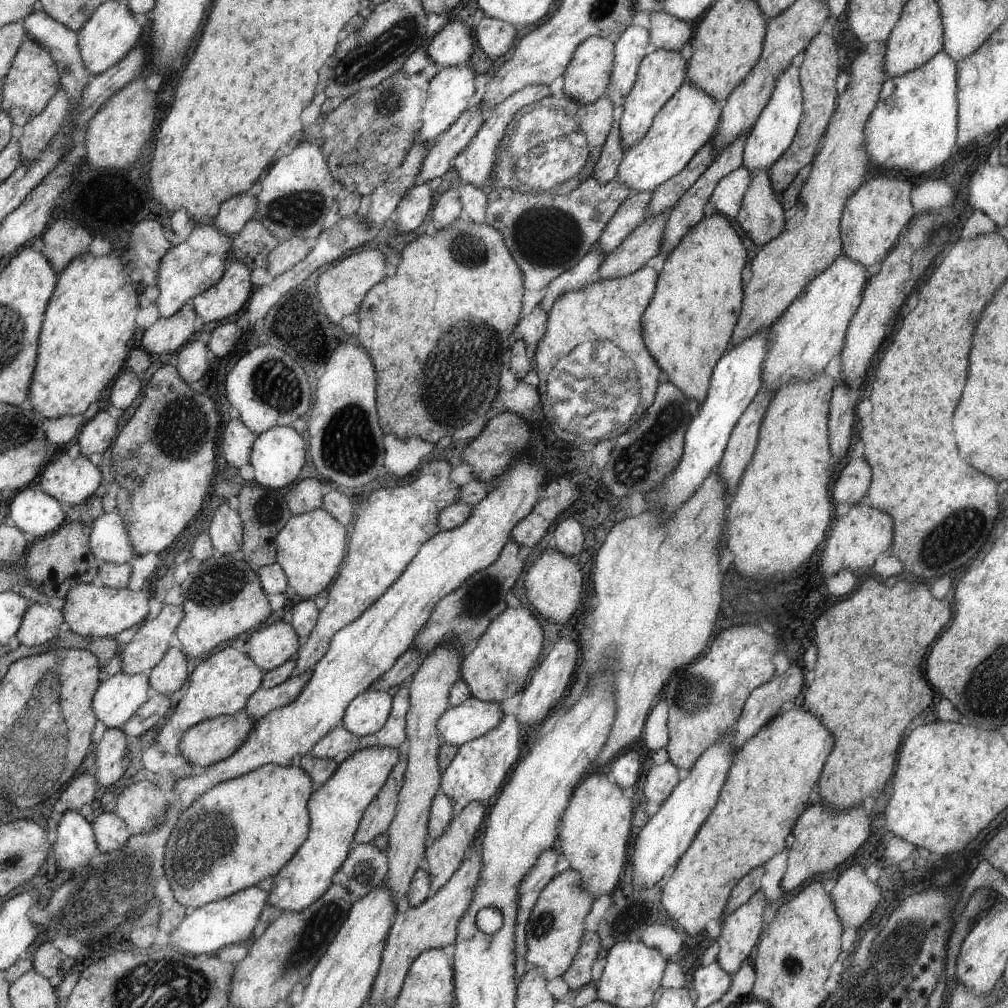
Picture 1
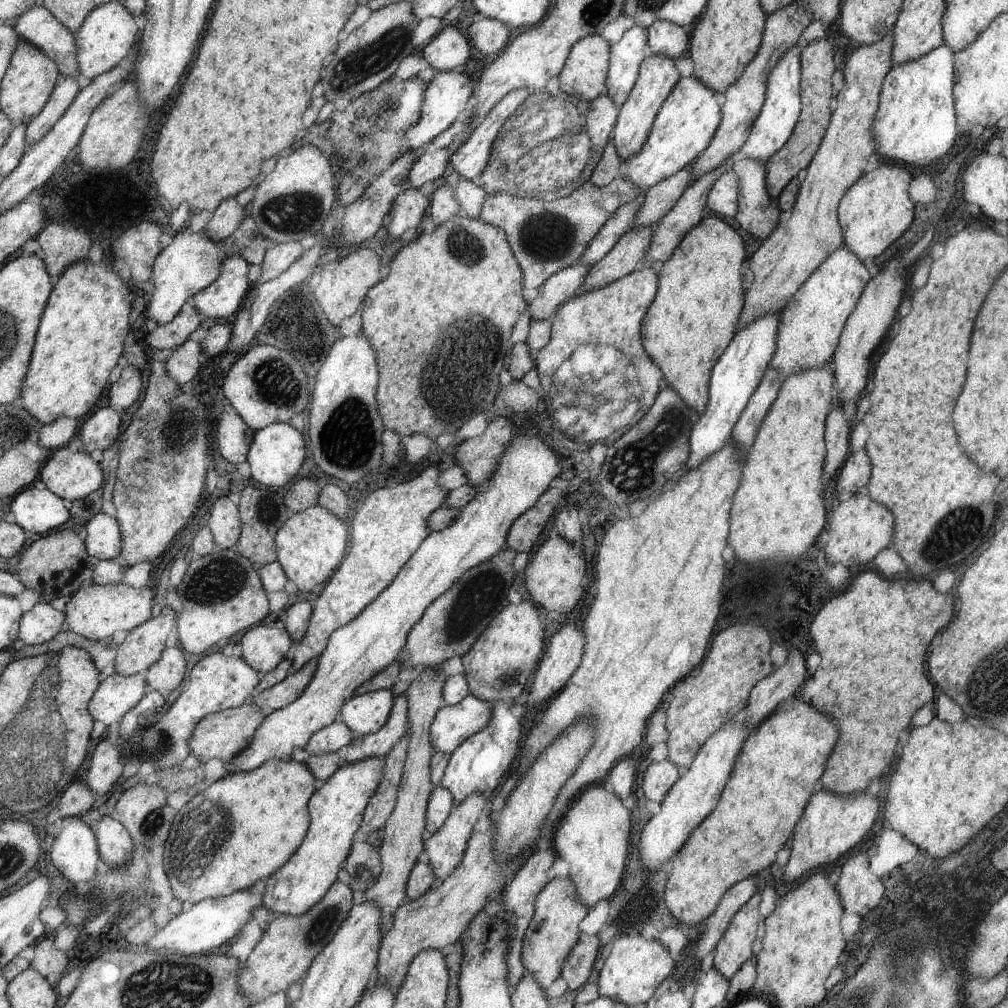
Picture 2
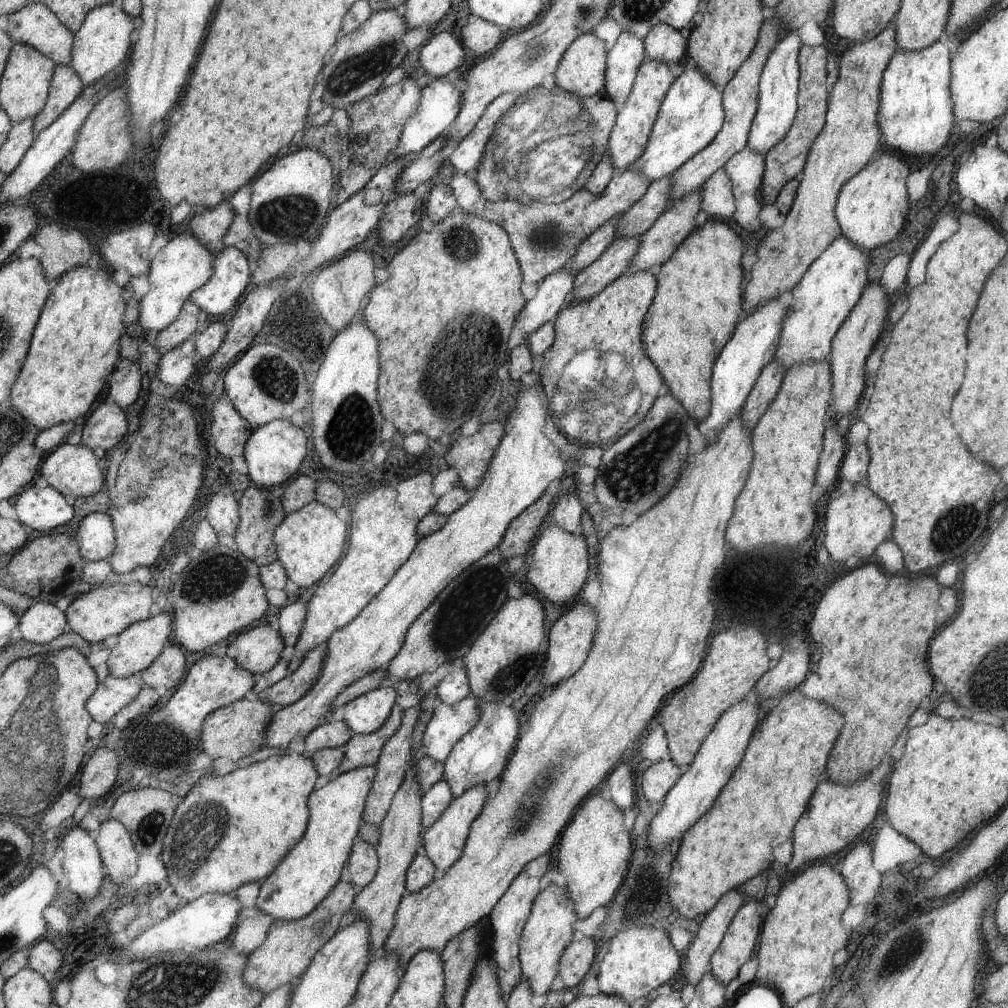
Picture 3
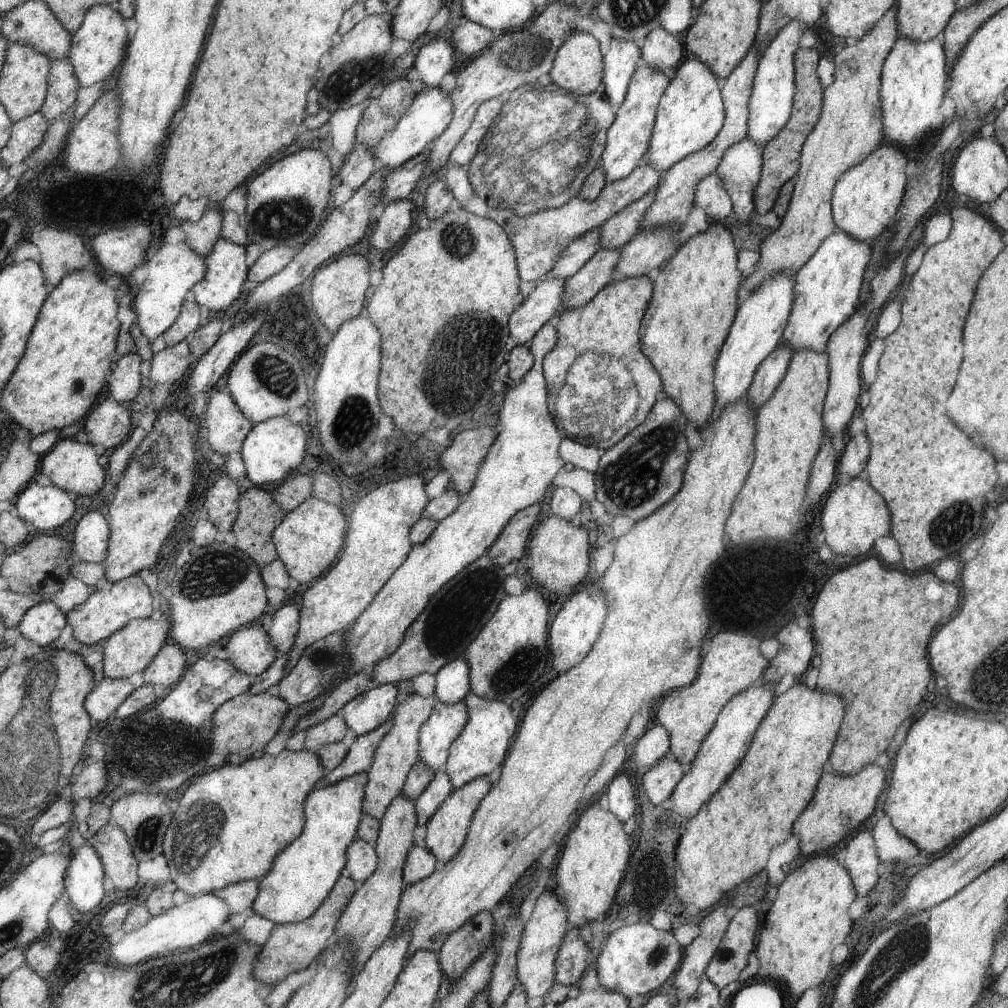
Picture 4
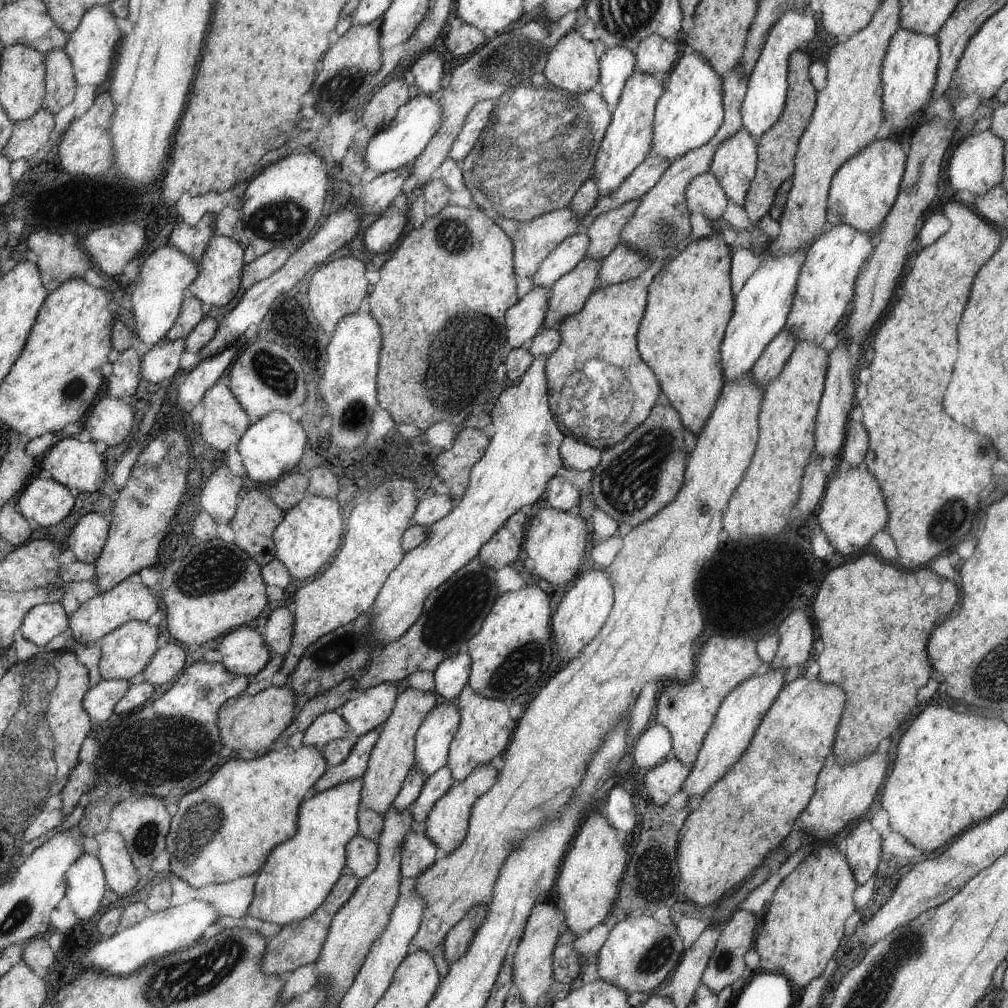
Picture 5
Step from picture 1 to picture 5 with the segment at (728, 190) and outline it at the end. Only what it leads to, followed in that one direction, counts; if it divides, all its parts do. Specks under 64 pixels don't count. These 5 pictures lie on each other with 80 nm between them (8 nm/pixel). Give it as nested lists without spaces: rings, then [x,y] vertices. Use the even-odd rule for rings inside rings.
[[[710,172],[695,176],[686,189],[691,213],[701,212],[709,221],[716,221],[727,208],[728,197],[718,179]]]

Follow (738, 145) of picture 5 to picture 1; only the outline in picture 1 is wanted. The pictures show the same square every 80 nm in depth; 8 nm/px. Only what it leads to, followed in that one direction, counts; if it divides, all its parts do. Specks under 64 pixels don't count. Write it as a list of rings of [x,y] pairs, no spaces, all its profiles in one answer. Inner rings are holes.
[[[750,171],[751,183],[741,202],[740,212],[735,216],[740,228],[746,231],[752,242],[762,248],[780,236],[785,227],[785,208],[772,188],[769,174]]]

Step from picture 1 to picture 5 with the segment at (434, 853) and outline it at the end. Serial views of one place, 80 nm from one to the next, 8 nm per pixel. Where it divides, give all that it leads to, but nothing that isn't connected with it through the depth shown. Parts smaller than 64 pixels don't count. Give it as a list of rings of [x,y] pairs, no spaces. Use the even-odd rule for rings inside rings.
[[[490,763],[476,767],[466,780],[454,783],[451,789],[433,806],[433,809],[425,820],[425,835],[440,850],[444,850],[446,854],[450,854],[461,846],[465,840],[465,836],[468,834],[469,818],[472,814],[473,804],[497,783],[497,776],[499,774]]]

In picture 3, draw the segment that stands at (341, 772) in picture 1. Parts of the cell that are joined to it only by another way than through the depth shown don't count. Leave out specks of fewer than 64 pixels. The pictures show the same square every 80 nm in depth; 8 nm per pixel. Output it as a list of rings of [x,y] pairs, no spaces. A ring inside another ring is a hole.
[[[376,765],[356,768],[350,772],[342,772],[340,776],[332,778],[326,786],[315,791],[309,797],[309,825],[305,836],[292,850],[289,855],[278,864],[277,871],[264,880],[256,906],[260,912],[272,916],[274,920],[300,920],[310,915],[322,900],[329,896],[330,892],[341,882],[341,873],[352,854],[353,845],[360,835],[360,829],[364,824],[365,804],[368,802],[369,793],[373,789],[374,780],[377,777]]]

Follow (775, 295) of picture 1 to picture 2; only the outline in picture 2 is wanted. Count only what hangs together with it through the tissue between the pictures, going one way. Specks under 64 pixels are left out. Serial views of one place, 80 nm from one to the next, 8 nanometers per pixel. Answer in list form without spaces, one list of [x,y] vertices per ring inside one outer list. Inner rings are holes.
[[[886,34],[875,44],[862,46],[848,58],[842,74],[842,90],[834,96],[833,112],[824,137],[810,162],[808,176],[801,183],[792,214],[785,223],[760,244],[748,267],[754,272],[754,281],[744,294],[744,305],[739,328],[766,315],[776,315],[792,300],[810,275],[840,246],[843,231],[838,222],[838,206],[846,190],[874,164],[876,140],[872,124],[879,108],[879,95],[884,76],[892,68],[894,36]]]

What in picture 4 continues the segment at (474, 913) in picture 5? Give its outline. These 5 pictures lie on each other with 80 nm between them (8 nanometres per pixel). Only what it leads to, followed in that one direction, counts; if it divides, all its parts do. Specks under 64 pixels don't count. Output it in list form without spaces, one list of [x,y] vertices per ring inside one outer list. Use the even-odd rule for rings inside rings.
[[[484,911],[449,936],[439,950],[439,956],[450,985],[491,946],[493,932],[492,911]]]

